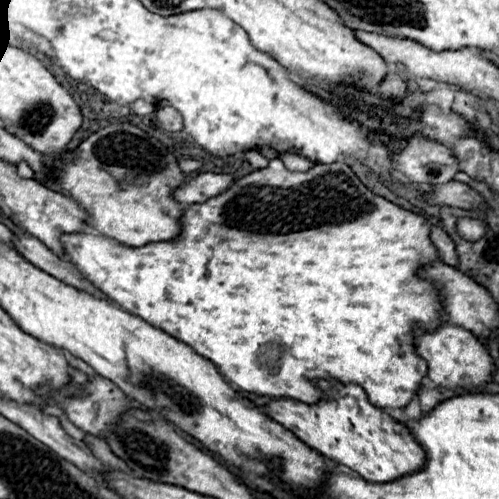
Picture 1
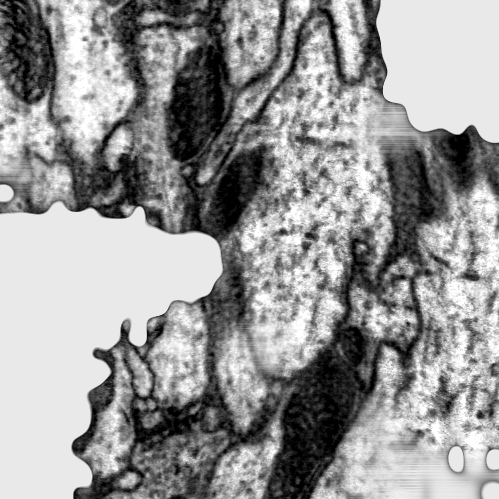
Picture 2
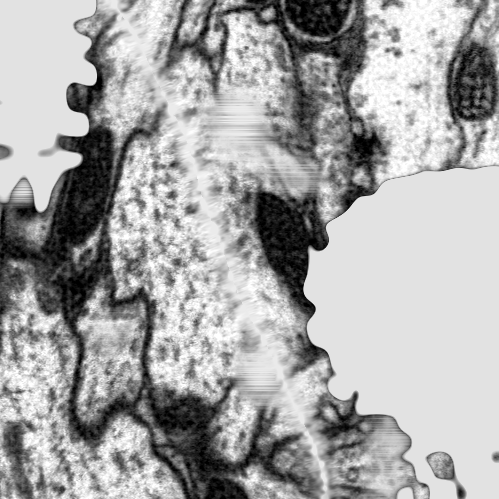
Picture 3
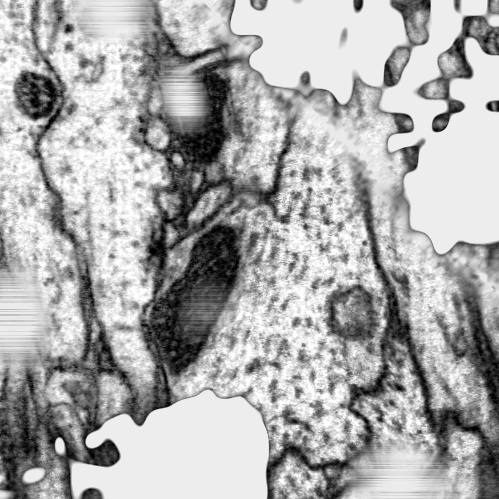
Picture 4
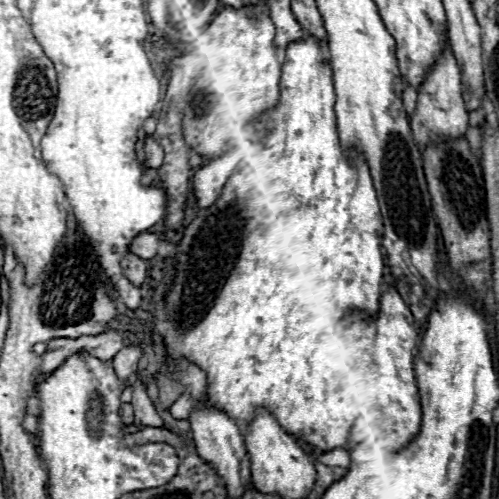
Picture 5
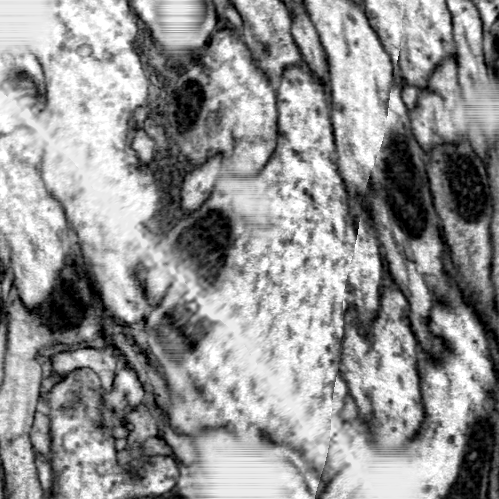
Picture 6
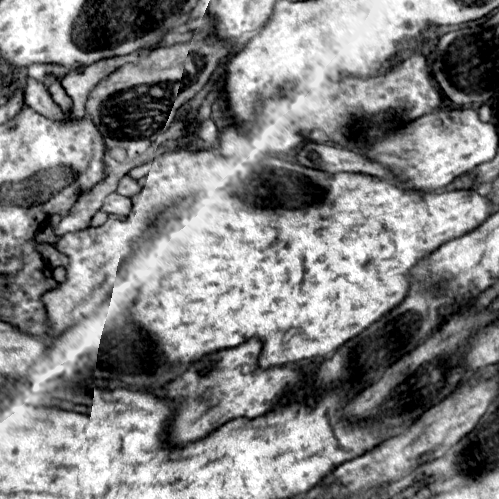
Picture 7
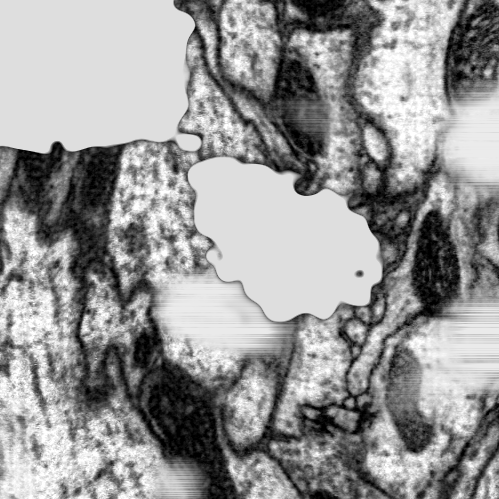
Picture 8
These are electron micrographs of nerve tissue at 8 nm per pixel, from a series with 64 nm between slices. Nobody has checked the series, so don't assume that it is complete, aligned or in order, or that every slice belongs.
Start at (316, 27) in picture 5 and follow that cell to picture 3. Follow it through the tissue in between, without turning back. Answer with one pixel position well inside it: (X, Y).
(193, 17)

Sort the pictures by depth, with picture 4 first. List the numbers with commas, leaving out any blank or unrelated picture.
4, 1, 6, 5, 3, 7, 8, 2

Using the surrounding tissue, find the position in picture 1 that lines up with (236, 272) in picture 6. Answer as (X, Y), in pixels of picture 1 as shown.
(265, 249)

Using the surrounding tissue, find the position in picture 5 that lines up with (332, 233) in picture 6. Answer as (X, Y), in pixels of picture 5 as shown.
(335, 217)

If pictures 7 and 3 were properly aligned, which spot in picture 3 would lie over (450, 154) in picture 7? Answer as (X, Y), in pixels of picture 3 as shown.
(245, 56)

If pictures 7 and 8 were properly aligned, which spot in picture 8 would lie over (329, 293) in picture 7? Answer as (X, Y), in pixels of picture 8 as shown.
(162, 213)

